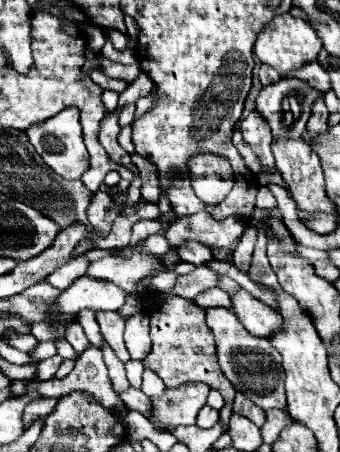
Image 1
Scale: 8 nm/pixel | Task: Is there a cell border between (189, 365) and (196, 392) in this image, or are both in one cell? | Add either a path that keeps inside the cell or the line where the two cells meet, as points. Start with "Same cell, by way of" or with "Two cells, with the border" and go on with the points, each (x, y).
Two cells, with the border (167, 389), (178, 388), (178, 386), (181, 386), (182, 384), (192, 382), (206, 383), (211, 389)

